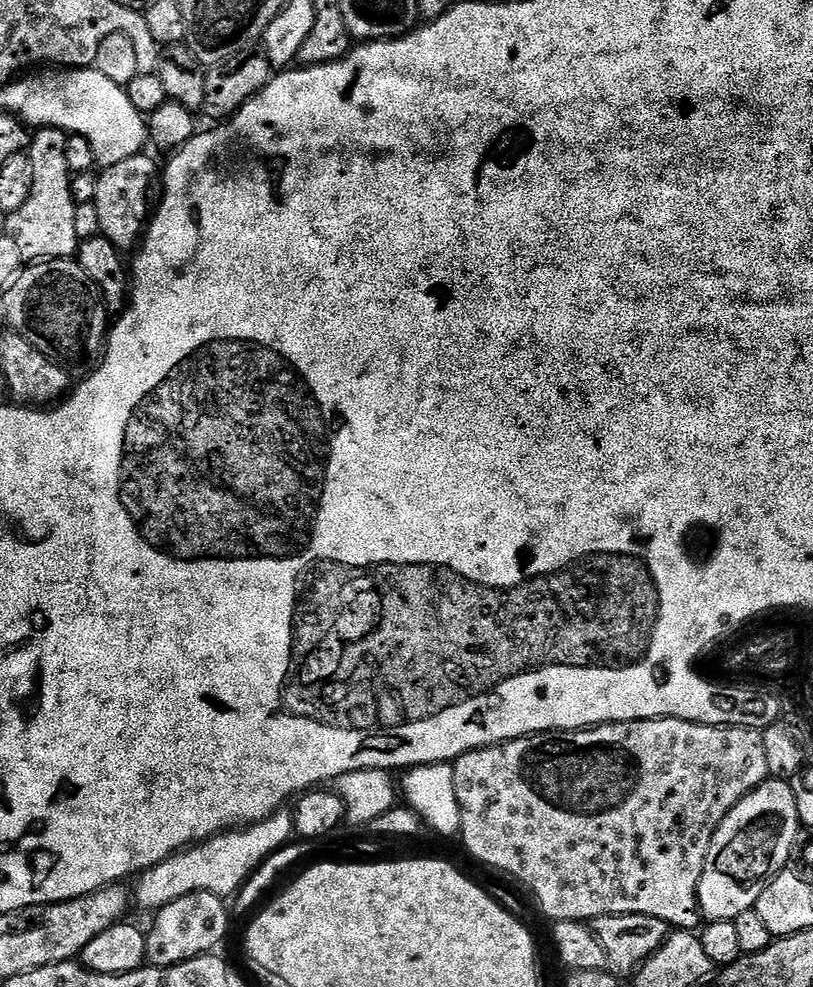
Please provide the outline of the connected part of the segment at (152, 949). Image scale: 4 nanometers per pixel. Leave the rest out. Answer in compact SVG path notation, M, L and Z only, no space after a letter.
M209 892L186 894L155 913L152 929L147 929L147 963L154 968L169 968L192 960L195 956L212 954L228 936L228 908L223 899Z

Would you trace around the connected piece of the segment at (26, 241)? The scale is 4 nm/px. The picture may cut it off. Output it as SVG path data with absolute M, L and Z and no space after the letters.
M38 128L26 149L32 167L32 192L20 209L9 215L7 231L26 262L75 257L82 243L74 231L78 200L72 197L74 174L66 166L67 141L68 136L62 128Z

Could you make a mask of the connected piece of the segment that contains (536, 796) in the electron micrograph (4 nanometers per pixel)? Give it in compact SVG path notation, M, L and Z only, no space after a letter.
M671 718L626 720L622 724L598 724L594 728L582 728L574 732L538 732L531 736L523 736L517 740L508 740L504 744L491 744L488 748L476 748L473 752L462 754L452 764L454 794L458 794L458 806L460 807L459 835L464 836L464 844L468 847L468 852L474 859L481 860L482 863L489 864L490 867L497 868L498 871L505 872L506 875L513 876L516 880L521 880L536 895L536 900L540 903L541 910L549 916L549 921L582 920L591 922L597 920L599 916L646 914L650 918L658 918L662 922L666 922L676 930L695 929L702 920L700 903L698 902L698 882L702 878L702 870L706 866L706 854L710 850L710 842L714 842L714 834L718 830L718 826L722 826L722 818L726 818L726 814L730 814L730 810L734 810L734 806L743 796L754 791L759 784L764 783L770 776L770 772L768 772L768 748L764 745L763 738L754 729L744 727L729 726L727 724L696 724L693 720L673 720Z

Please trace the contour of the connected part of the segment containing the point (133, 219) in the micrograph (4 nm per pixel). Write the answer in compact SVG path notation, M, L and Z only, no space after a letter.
M141 154L126 158L117 164L107 165L103 170L105 172L96 180L96 197L94 197L100 235L106 237L118 249L135 249L158 200L158 189L162 184L158 164L156 168L155 162L148 154Z

